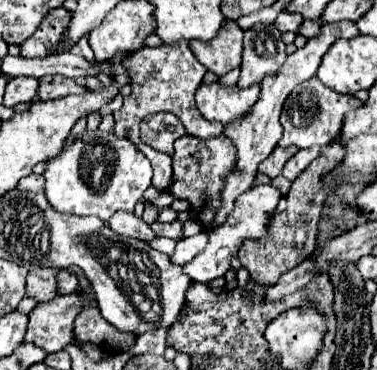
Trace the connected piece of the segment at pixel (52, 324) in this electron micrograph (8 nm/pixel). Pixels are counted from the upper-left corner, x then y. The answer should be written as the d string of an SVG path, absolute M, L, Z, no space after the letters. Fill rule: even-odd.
M72 292L38 304L30 312L26 342L34 342L48 352L64 350L74 342L74 320L82 310L82 294Z

